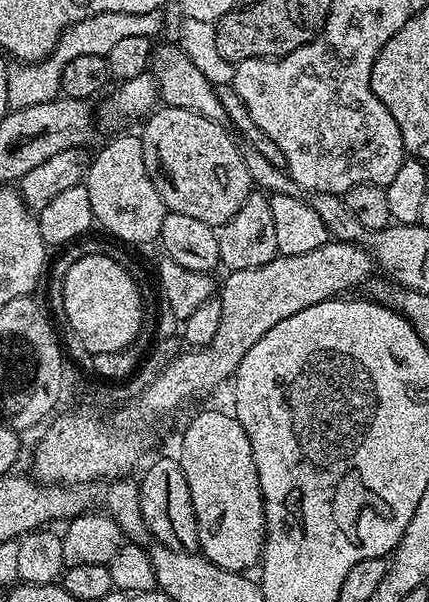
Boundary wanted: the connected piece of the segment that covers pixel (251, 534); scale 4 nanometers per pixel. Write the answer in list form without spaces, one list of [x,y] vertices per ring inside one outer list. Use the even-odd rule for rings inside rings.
[[[230,411],[197,413],[183,432],[177,459],[183,467],[189,494],[192,495],[193,510],[196,511],[198,551],[209,562],[221,566],[221,570],[246,573],[251,570],[247,568],[254,564],[256,567],[263,555],[263,543],[267,537],[265,506],[257,478],[257,466],[253,462],[253,446],[249,446],[249,438],[239,421]]]

